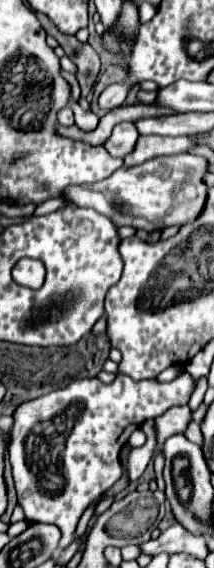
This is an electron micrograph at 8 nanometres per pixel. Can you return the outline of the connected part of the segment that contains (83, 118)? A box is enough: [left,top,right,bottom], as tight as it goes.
[69,97,99,130]

